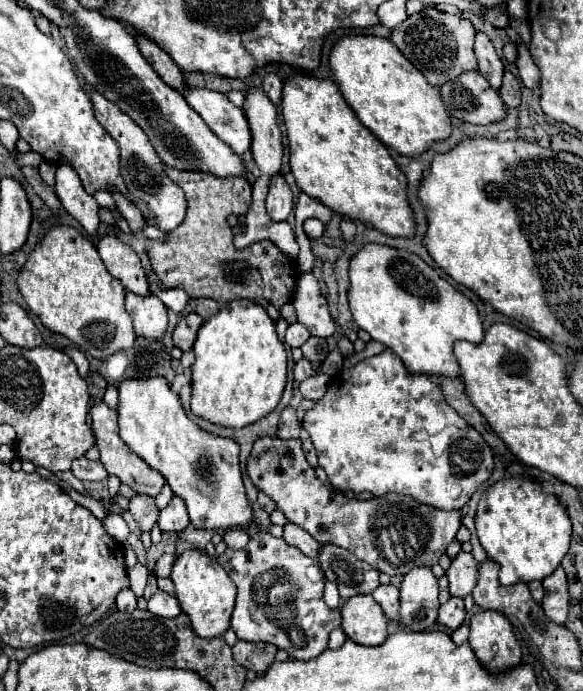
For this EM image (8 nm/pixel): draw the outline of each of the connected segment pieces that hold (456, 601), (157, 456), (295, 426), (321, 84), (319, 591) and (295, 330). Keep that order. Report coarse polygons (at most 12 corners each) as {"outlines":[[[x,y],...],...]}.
{"outlines":[[[451,597],[439,607],[437,621],[457,629],[465,619],[463,599]],[[165,377],[123,379],[119,437],[199,529],[247,527],[239,447]],[[293,407],[283,409],[277,437],[293,439],[301,433],[301,423]],[[331,79],[281,111],[303,193],[411,237],[405,175]],[[259,531],[217,561],[231,629],[315,659],[341,625],[315,559]],[[291,323],[285,341],[301,347],[311,333],[301,323]]]}

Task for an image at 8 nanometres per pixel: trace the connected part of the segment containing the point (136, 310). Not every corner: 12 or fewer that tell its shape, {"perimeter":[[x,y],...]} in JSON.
{"perimeter":[[125,293],[135,333],[159,339],[167,307],[153,295]]}

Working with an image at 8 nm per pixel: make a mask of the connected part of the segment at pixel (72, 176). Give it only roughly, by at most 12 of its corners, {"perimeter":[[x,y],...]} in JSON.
{"perimeter":[[69,165],[55,173],[63,209],[93,235],[99,227],[95,199]]}

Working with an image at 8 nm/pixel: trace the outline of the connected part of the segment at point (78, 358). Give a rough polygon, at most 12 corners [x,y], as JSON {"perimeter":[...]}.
{"perimeter":[[74,347],[63,350],[75,363],[79,375],[89,377],[89,361]]}

